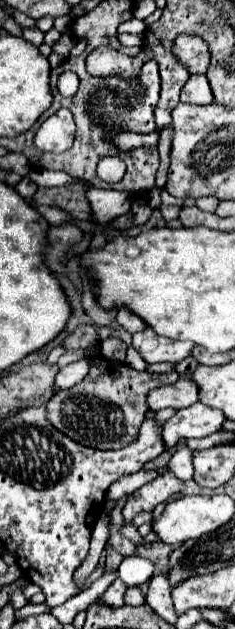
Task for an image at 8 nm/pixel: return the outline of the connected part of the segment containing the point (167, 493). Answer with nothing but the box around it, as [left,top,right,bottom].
[123,470,209,522]

